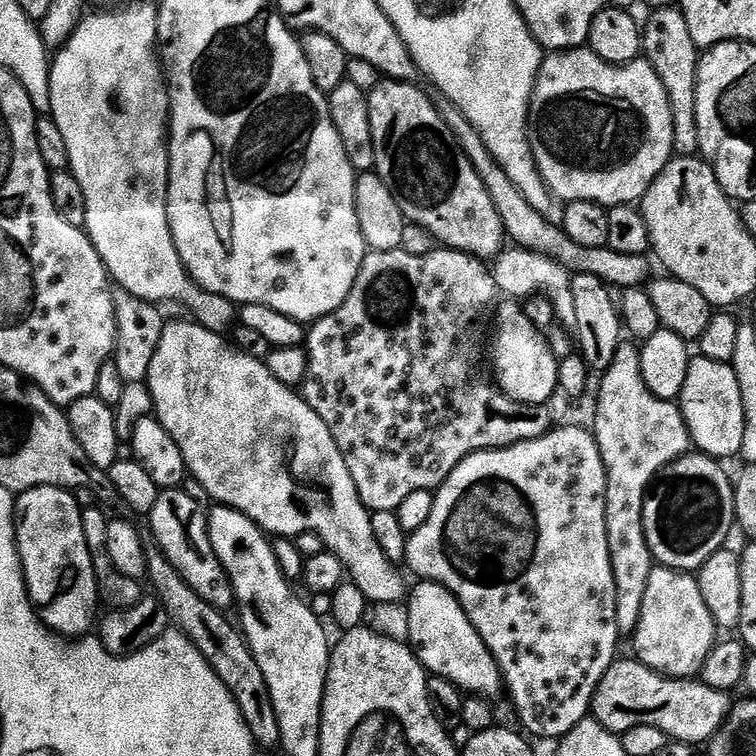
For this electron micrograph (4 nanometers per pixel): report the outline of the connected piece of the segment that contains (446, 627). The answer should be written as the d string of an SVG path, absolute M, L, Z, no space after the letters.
M416 582L407 593L406 607L409 616L407 643L425 672L450 681L464 694L488 694L491 688L501 687L502 677L490 650L482 642L478 630L474 630L453 592L441 584Z

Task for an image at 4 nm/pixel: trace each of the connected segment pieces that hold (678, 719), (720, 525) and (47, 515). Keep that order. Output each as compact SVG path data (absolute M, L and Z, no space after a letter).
M617 658L610 670L606 670L602 682L598 682L590 712L606 730L617 734L634 726L654 726L662 730L669 741L704 746L722 727L733 703L729 693L714 690L699 678L663 676L635 658Z
M689 454L668 464L660 475L652 481L644 498L644 509L640 515L646 534L648 549L652 551L652 559L657 565L674 568L689 574L695 573L715 552L725 547L728 527L733 527L732 511L733 481L724 477L717 461L703 454Z
M32 488L29 492L19 493L14 500L16 555L20 558L28 602L40 623L60 638L83 637L91 629L88 627L92 624L92 615L98 609L94 562L86 546L86 534L82 534L82 508L76 505L72 496L75 495L66 488Z

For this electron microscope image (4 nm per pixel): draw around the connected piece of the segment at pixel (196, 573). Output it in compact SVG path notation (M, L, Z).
M183 487L169 488L161 490L158 494L158 502L154 502L154 510L146 517L147 523L152 523L152 536L157 548L166 554L166 558L182 574L184 581L193 588L210 606L221 610L228 610L233 607L234 597L232 595L232 585L228 583L228 576L224 573L224 568L220 565L220 559L214 554L212 543L208 537L208 517L205 509L200 509L200 504L191 496L184 492Z

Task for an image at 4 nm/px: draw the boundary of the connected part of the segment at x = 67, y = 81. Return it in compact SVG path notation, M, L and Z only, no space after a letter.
M128 4L117 12L100 12L97 16L85 15L84 19L74 30L74 34L64 43L63 48L55 53L50 67L50 115L52 121L62 130L62 138L66 142L68 168L78 178L78 186L82 186L82 194L86 194L86 222L84 228L92 239L92 245L98 250L102 262L108 268L108 275L116 280L121 289L136 296L140 300L147 300L149 305L159 305L159 300L169 300L172 304L181 304L187 315L195 323L201 324L211 332L227 333L233 327L238 316L237 305L222 298L218 294L208 292L193 280L188 269L184 267L182 258L174 246L172 231L168 225L168 134L170 131L170 109L168 107L168 85L162 67L161 57L158 55L158 41L156 38L156 14L158 8L153 4Z

